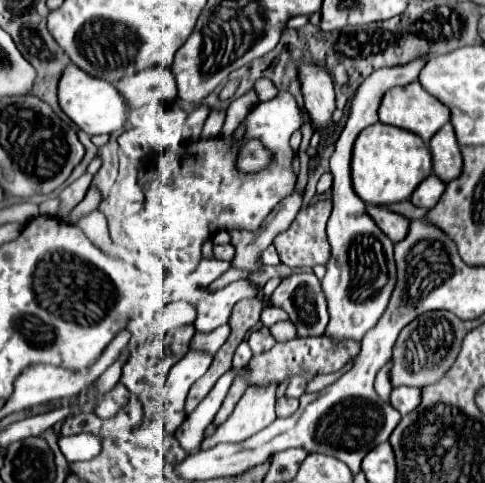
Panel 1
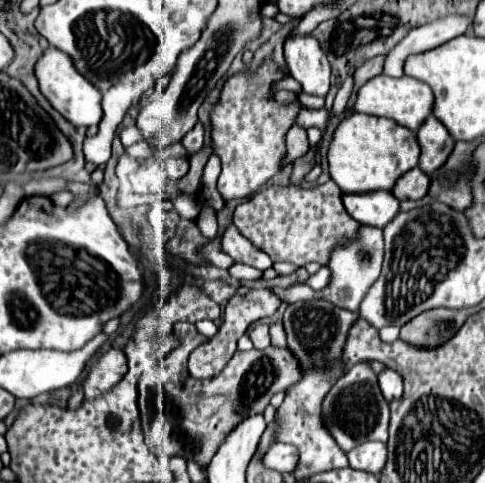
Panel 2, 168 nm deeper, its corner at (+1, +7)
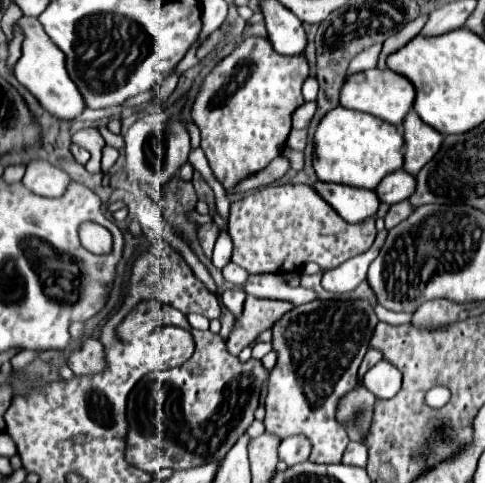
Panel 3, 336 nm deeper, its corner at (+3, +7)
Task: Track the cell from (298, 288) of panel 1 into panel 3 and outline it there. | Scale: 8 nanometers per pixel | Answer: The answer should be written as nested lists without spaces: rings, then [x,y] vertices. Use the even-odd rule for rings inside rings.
[[[319,299],[285,313],[271,327],[277,365],[269,373],[267,383],[265,429],[281,439],[303,433],[313,443],[309,461],[341,463],[349,437],[337,423],[337,405],[345,393],[357,387],[357,369],[369,349],[369,337],[377,323],[375,305],[365,299]]]

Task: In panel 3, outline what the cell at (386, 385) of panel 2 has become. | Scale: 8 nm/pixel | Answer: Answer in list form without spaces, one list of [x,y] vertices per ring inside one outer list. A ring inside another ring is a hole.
[[[379,361],[363,375],[363,385],[379,399],[389,399],[401,389],[401,371],[389,361]]]

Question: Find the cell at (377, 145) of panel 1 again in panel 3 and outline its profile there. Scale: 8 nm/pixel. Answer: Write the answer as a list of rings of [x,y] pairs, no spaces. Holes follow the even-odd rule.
[[[335,107],[319,121],[313,135],[315,157],[313,169],[317,179],[325,183],[343,183],[351,187],[375,189],[381,179],[403,167],[403,135],[391,123],[369,113]]]

